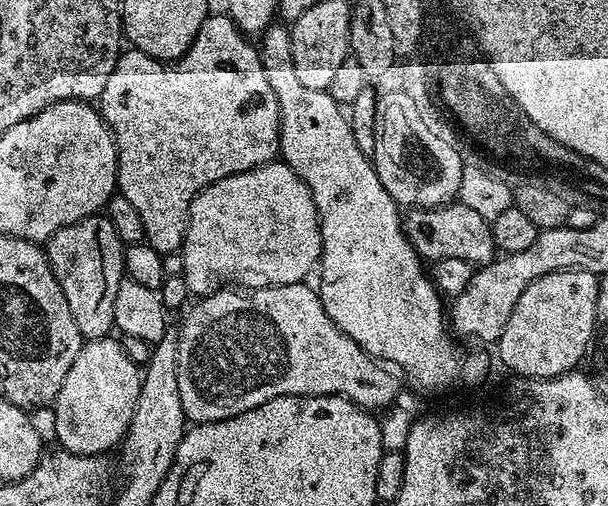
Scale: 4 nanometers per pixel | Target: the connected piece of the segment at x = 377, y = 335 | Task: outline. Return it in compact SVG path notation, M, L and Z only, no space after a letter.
M285 23L269 24L261 33L261 40L264 74L268 74L268 82L280 106L282 125L278 131L278 146L281 159L308 186L322 222L322 285L317 285L316 291L322 298L324 310L334 325L369 356L395 369L402 368L401 375L406 375L418 392L434 392L437 388L450 388L458 383L480 383L486 376L486 360L478 352L462 356L461 350L454 345L455 337L448 327L444 308L442 312L443 297L430 279L422 257L406 237L399 205L395 204L388 190L384 190L371 157L356 146L356 134L352 134L350 117L343 105L336 103L327 89L312 90L312 86L300 82L292 62L292 34Z

